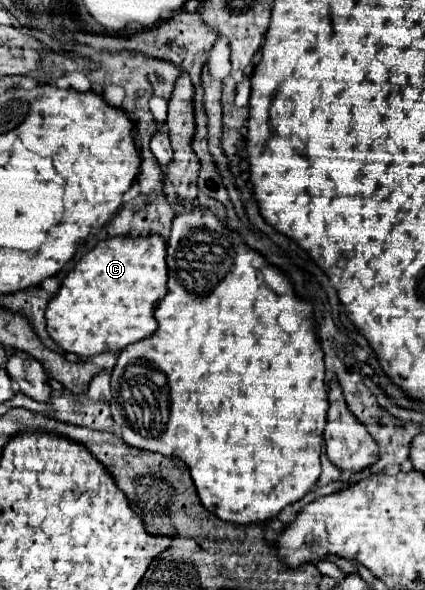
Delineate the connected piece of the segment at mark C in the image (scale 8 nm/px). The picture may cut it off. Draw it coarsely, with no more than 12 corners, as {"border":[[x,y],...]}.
{"border":[[160,235],[104,239],[46,309],[88,359],[158,329]]}

